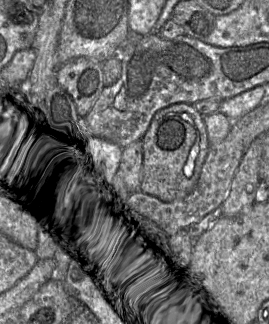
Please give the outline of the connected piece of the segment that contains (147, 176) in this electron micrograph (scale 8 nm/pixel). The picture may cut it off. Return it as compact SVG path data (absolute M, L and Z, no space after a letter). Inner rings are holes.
M176 103L157 111L142 137L143 165L138 189L164 202L188 195L199 179L209 151L206 126L192 104Z

